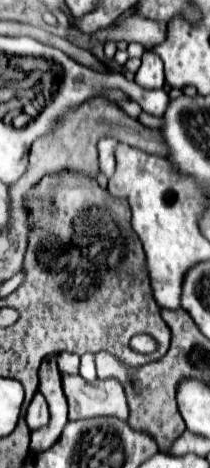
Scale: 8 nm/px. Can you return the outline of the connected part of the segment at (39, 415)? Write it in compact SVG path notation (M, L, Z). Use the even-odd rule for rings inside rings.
M37 391L37 395L33 397L29 409L27 409L27 425L31 429L39 429L39 427L45 427L49 423L49 411L47 411L47 401L45 397Z

